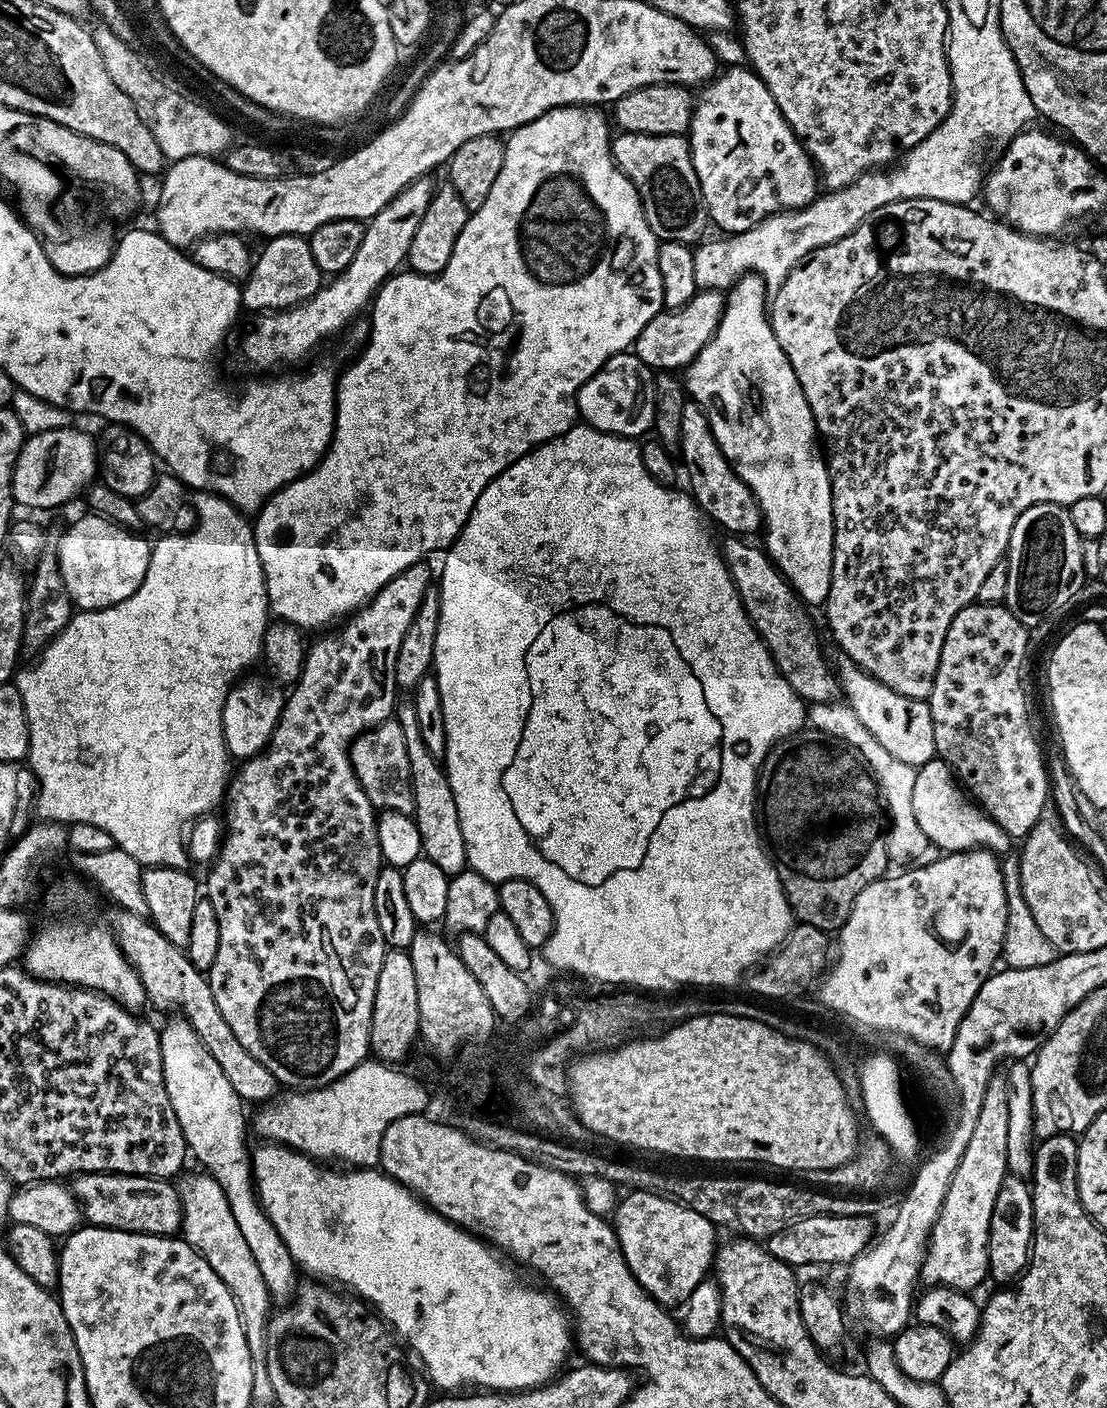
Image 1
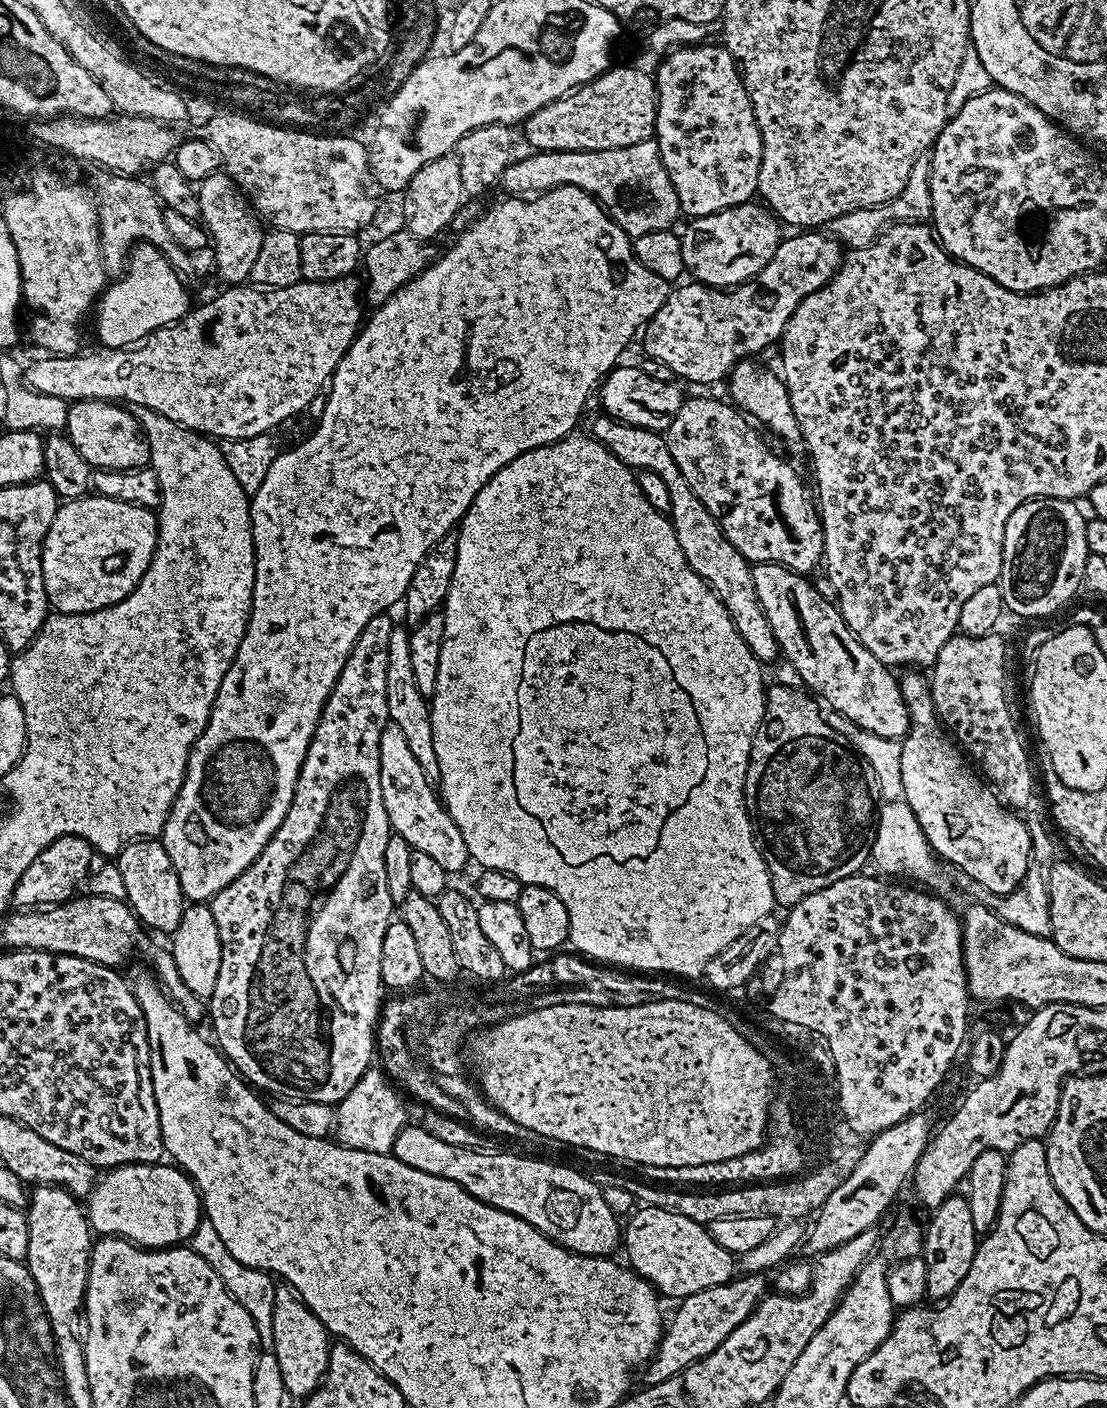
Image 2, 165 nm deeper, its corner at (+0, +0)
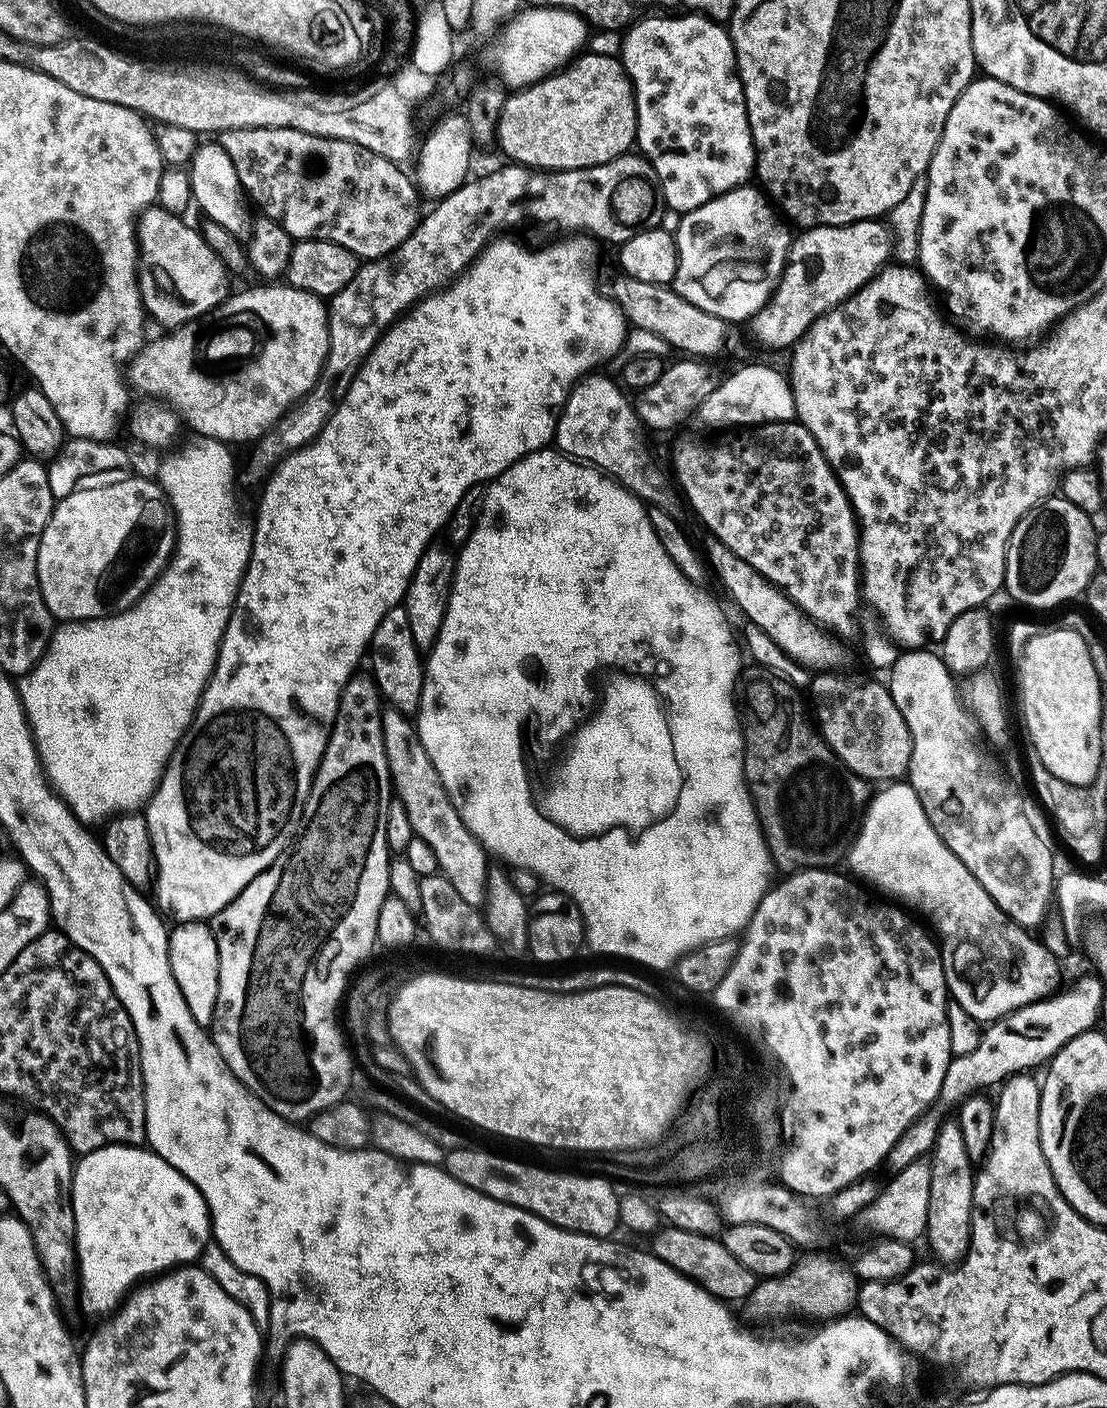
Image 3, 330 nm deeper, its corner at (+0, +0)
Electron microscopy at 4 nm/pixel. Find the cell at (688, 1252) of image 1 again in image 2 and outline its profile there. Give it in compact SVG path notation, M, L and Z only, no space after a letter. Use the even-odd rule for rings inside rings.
M651 1206L633 1211L628 1222L622 1232L622 1248L628 1251L627 1263L637 1276L648 1280L657 1293L683 1298L733 1279L737 1261L735 1264L731 1255L716 1247L716 1240L705 1225L668 1208Z

